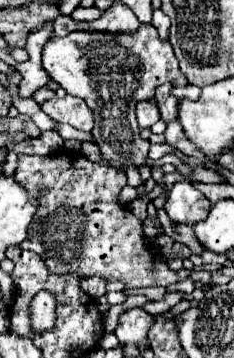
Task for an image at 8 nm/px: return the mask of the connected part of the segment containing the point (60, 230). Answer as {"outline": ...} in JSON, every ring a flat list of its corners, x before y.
{"outline":[[50,153,46,157,40,157,40,155,18,155,18,167,16,167,16,181,28,191,28,193,34,193,38,195,38,211,28,227,28,237,20,243,20,249,28,249,28,251,34,251,38,253,44,261,46,261,46,267,52,271,52,273,58,273,58,275,68,275,68,273,76,273,78,277,82,279,88,279,88,277,102,277,106,281,120,281,124,283,128,289,136,289,136,287,150,287,150,285,172,285,172,283,178,283,178,281,184,281,190,277,190,271,188,269,180,269,180,271,172,271,166,263,166,259,152,251,152,247,146,243,146,237,142,233,142,221,128,209,124,207,120,201,118,201,118,193,122,191,122,187,126,185,126,173,120,171,120,169,114,169,114,167,108,167,108,165,102,165,102,163,94,163,90,159,86,159,84,155,70,155,70,153]]}

